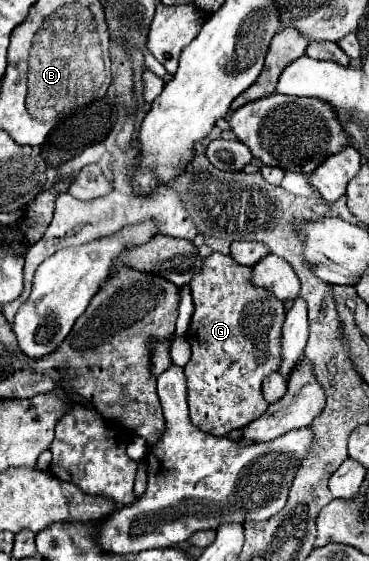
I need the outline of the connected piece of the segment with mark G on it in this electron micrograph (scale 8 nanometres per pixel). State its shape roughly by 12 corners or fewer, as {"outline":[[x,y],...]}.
{"outline":[[212,253],[190,281],[190,421],[258,419],[284,303]]}

